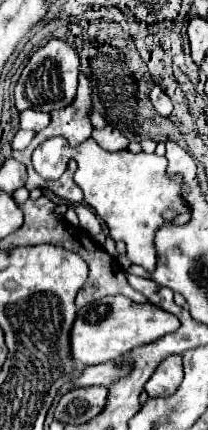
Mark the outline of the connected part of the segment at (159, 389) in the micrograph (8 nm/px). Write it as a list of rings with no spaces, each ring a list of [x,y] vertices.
[[[173,354],[165,358],[145,384],[145,392],[149,396],[169,396],[173,390],[177,390],[179,382],[183,378],[183,368],[181,368],[181,354]]]

